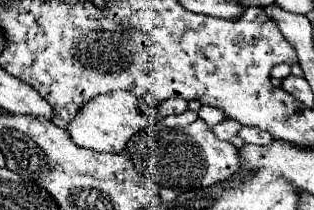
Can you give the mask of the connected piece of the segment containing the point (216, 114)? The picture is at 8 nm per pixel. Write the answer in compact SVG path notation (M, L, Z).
M201 105L201 109L197 113L209 127L215 127L215 125L223 123L225 119L229 119L219 107L211 107L211 105Z

